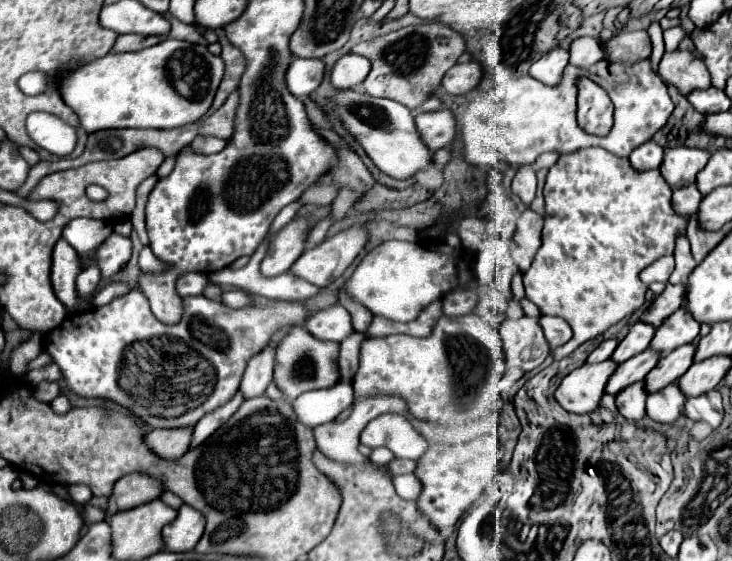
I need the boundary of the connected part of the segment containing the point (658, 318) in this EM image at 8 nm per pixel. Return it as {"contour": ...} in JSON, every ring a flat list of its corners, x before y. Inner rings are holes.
{"contour":[[666,284,666,290,654,298,654,302,640,316,640,322,654,324,654,328,658,328,658,324,662,324,664,318,668,318,672,312,676,312,682,306,684,292,686,292,686,286]]}

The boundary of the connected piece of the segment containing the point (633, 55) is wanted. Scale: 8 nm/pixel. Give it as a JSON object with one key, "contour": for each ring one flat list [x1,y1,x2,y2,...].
{"contour":[[620,32,612,36,608,42,602,44,602,50,608,58,608,62,622,62,622,64,636,64,650,56,652,44,648,38,648,32]]}

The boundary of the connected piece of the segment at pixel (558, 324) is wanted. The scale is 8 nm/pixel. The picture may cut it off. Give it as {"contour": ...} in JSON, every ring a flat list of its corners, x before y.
{"contour":[[542,316,540,318,540,326,544,330,544,336,550,344,550,348,558,348,562,344,566,344,572,336,570,326,566,324,566,320,562,318,554,318,554,316]]}

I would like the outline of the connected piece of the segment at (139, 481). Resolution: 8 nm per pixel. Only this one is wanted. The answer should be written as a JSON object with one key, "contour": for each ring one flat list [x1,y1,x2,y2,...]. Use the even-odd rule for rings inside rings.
{"contour":[[128,474,114,484,114,490,108,498,106,514,114,516,116,512,136,508,140,504,156,500,160,494,162,494,162,490,154,482,154,478,144,476,144,474]]}

